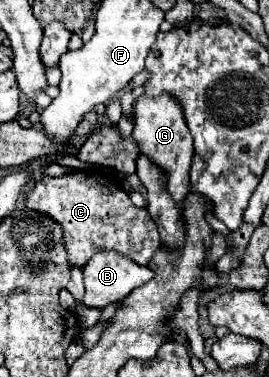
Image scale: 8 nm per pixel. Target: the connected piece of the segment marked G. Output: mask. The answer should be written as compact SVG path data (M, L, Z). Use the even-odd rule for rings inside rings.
M163 93L163 97L139 95L137 103L133 105L133 117L135 117L133 137L137 139L141 153L155 161L167 173L169 177L167 191L177 203L181 203L189 193L189 169L193 159L193 139L185 125L181 105L177 105L177 101L169 97L169 93Z

